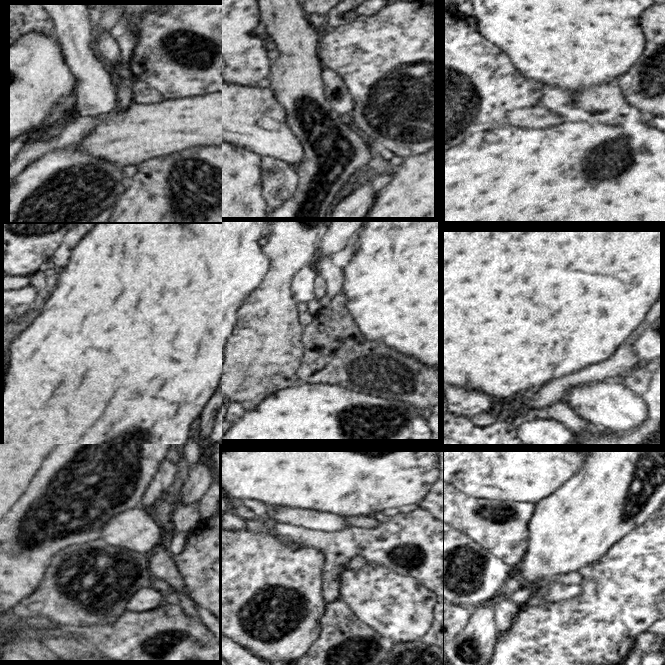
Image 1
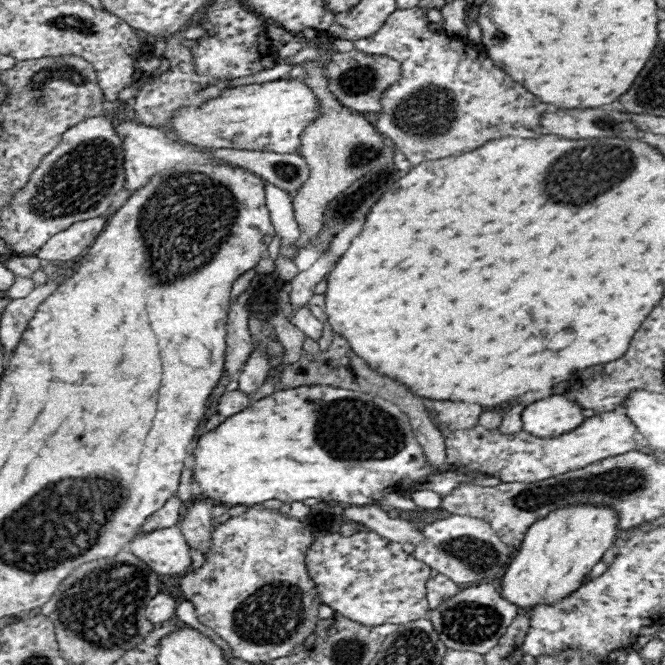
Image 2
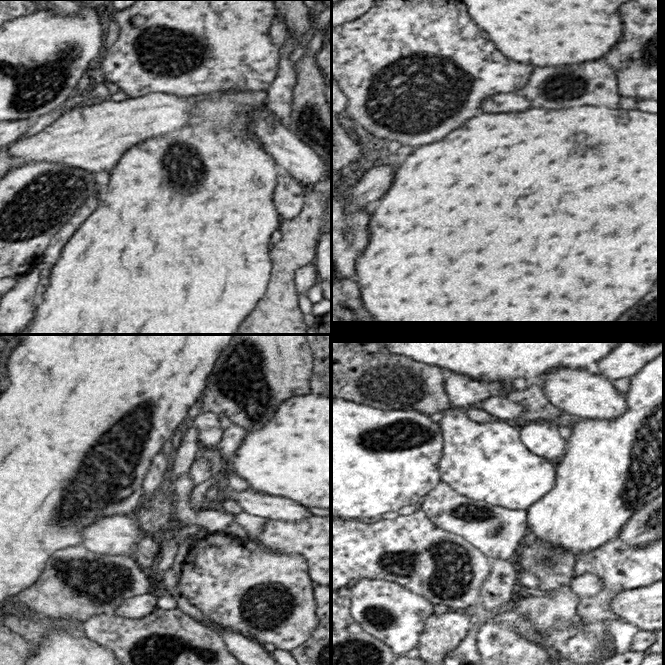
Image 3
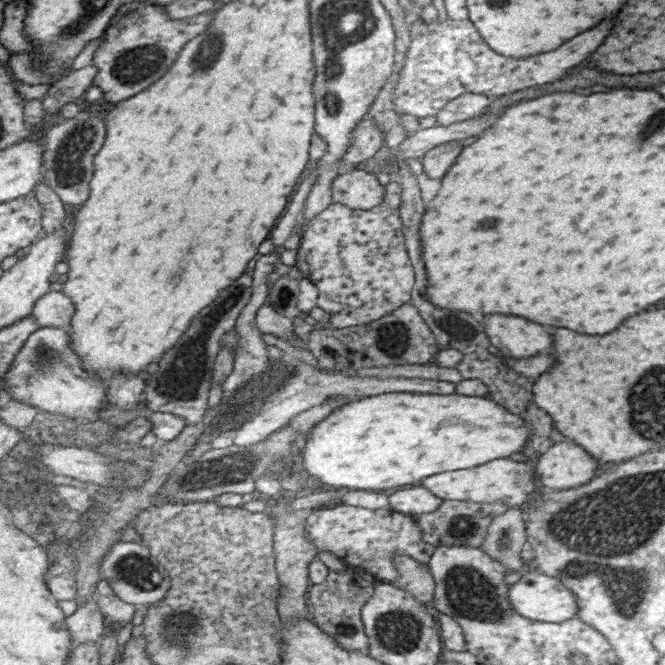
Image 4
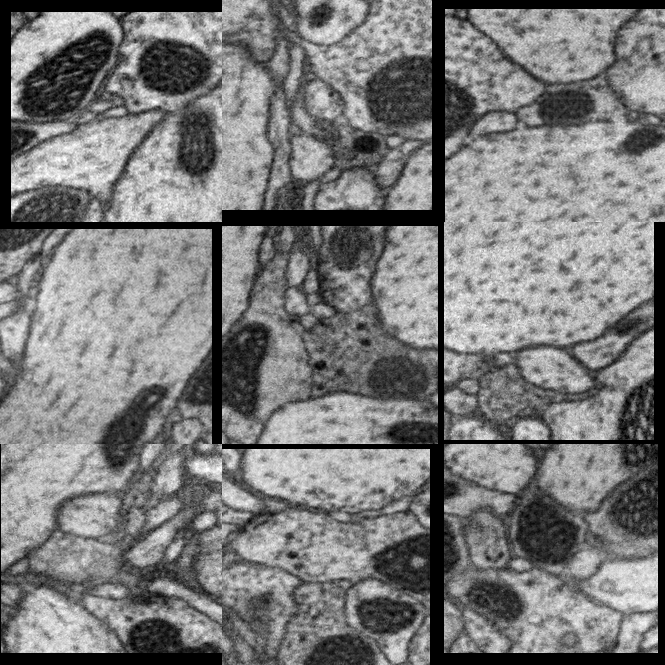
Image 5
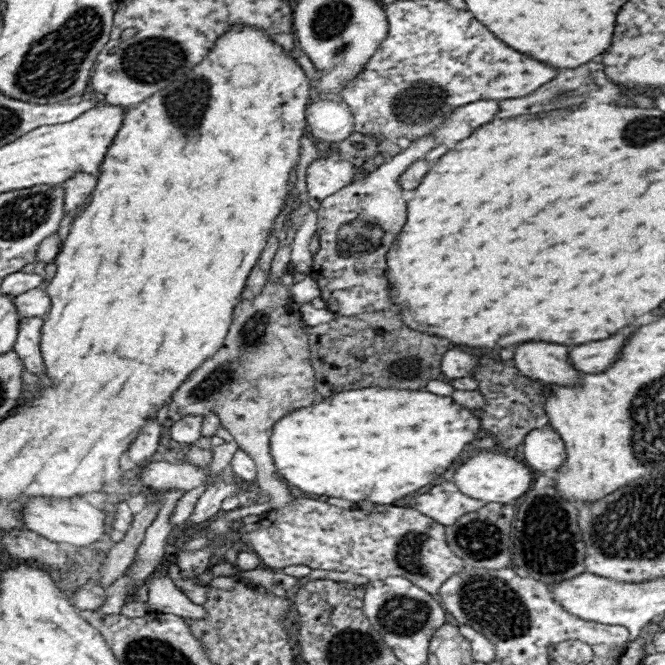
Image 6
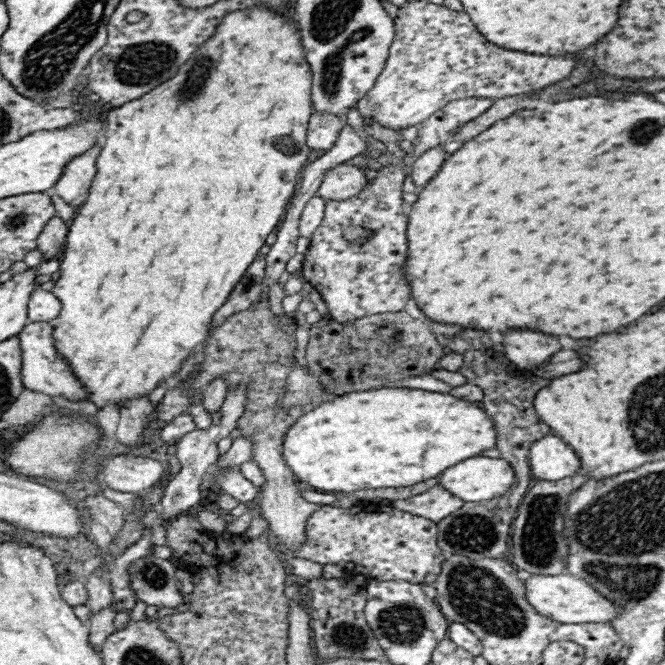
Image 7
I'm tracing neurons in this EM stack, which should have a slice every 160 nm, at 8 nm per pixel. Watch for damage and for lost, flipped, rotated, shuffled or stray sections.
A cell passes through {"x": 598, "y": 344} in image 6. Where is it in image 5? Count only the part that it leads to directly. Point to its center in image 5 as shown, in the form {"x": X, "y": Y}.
{"x": 600, "y": 353}

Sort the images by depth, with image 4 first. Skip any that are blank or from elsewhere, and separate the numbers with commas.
4, 7, 6, 5, 3, 1, 2

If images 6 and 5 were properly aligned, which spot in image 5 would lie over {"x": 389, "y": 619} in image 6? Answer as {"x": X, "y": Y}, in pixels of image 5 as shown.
{"x": 375, "y": 625}

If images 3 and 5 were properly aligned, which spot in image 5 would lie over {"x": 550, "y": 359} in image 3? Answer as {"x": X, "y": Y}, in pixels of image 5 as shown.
{"x": 541, "y": 345}

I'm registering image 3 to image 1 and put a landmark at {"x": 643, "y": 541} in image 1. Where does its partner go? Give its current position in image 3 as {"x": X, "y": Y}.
{"x": 640, "y": 543}

